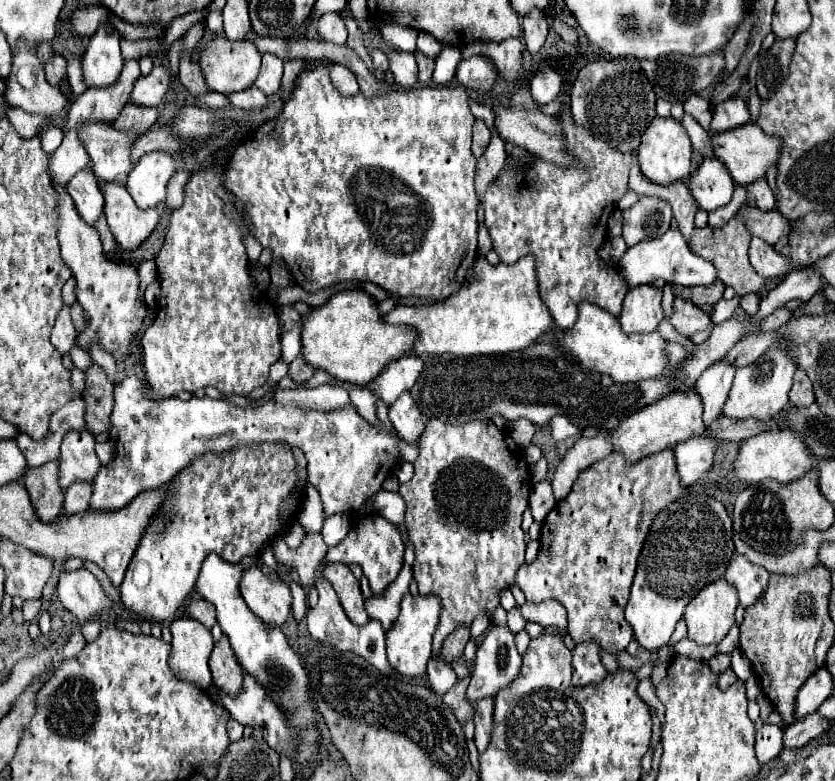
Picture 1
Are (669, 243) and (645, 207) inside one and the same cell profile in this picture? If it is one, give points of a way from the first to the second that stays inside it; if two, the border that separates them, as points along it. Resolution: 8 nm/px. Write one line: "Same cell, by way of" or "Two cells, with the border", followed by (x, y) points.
Two cells, with the border (629, 247), (634, 244), (639, 244), (642, 240), (653, 240), (654, 238), (659, 238), (670, 229)

